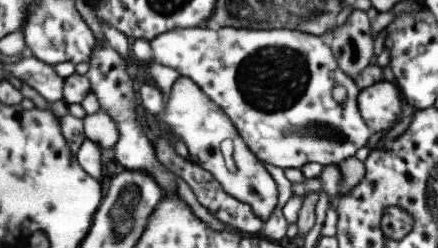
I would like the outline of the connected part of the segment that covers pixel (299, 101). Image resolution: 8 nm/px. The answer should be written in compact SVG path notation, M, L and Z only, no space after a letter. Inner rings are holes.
M194 27L177 28L166 31L150 42L153 48L152 59L161 65L177 69L177 71L181 72L181 76L193 79L199 85L199 88L201 88L204 93L207 93L209 98L227 113L227 116L233 121L233 124L237 126L239 134L243 137L245 143L249 145L249 148L257 155L257 158L262 161L285 169L287 169L287 167L301 169L308 163L320 163L325 166L339 164L345 162L347 158L354 157L355 153L357 153L361 147L367 147L367 142L375 133L374 129L371 129L371 127L367 125L359 109L358 98L361 89L357 87L357 83L351 79L351 76L342 71L338 59L335 57L332 47L329 45L329 41L320 35L313 35L310 32L291 28L251 30L239 29L238 27L222 27L221 29ZM339 86L341 86L341 89L339 89L339 101L335 101L333 89Z

